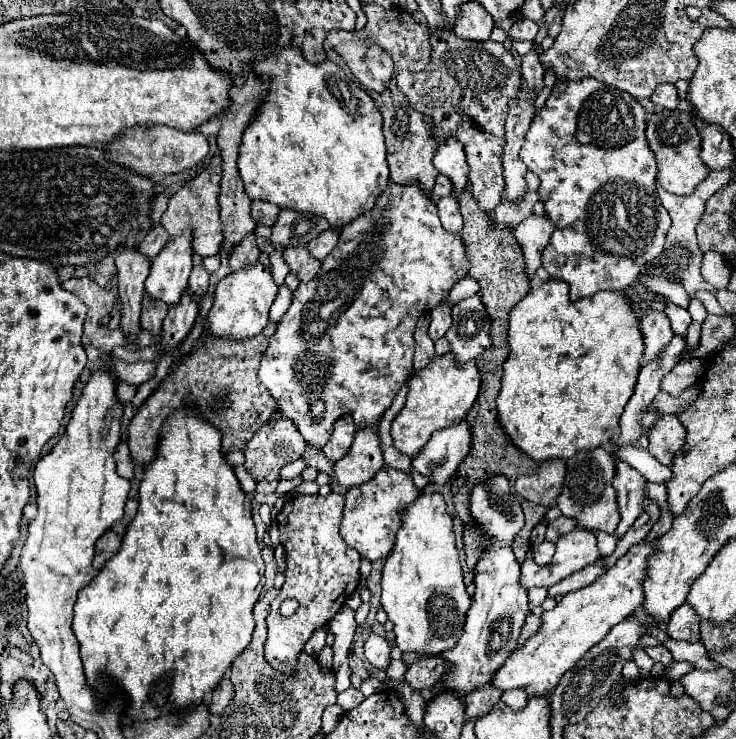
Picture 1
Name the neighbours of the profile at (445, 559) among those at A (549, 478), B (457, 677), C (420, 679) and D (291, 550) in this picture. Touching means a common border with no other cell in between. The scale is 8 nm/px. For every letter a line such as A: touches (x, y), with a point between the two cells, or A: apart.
A: apart
B: touches (461, 627)
C: touches (430, 655)
D: apart

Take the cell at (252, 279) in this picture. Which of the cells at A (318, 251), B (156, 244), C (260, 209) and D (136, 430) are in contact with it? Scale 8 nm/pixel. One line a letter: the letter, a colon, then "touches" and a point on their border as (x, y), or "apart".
A: apart
B: apart
C: apart
D: touches (239, 338)

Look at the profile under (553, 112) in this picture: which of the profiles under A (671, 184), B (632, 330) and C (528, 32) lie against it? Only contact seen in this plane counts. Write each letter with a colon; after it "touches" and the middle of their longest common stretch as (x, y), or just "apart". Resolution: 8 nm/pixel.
A: touches (650, 149)
B: touches (583, 296)
C: apart

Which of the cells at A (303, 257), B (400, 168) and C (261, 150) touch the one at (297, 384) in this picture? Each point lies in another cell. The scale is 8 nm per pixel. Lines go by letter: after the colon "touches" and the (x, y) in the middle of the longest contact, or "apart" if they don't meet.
A: touches (314, 275)
B: touches (411, 182)
C: touches (370, 207)

